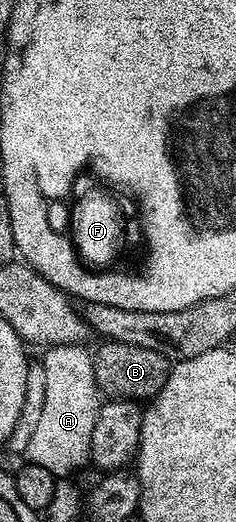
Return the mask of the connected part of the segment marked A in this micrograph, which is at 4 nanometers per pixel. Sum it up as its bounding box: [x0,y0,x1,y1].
[24,344,102,478]

